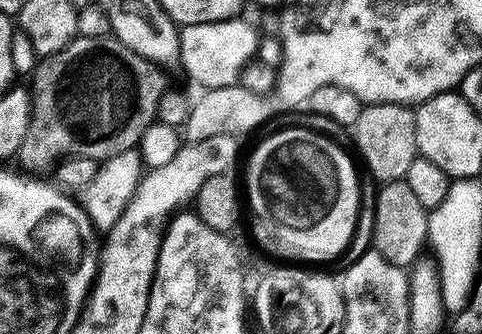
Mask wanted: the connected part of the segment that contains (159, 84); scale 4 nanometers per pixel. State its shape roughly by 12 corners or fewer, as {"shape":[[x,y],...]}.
{"shape":[[111,34],[30,77],[22,156],[136,148],[170,85]]}

